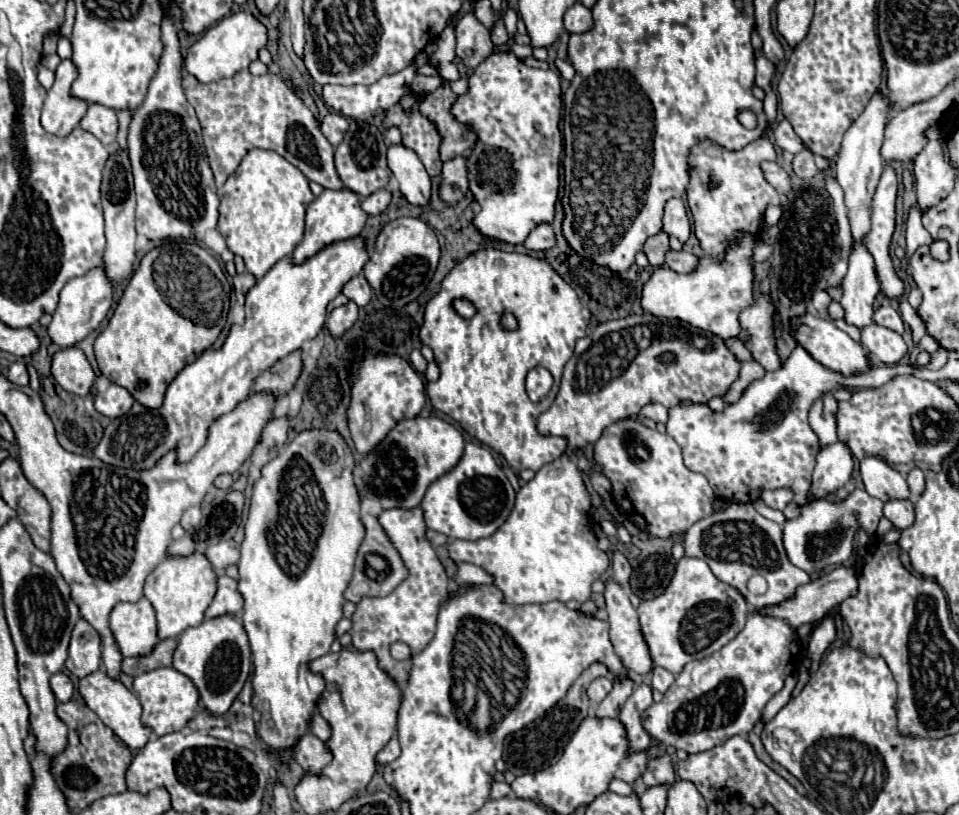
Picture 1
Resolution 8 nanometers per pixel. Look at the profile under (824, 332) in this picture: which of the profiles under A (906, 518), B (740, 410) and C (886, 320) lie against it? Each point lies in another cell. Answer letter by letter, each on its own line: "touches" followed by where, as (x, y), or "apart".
A: apart
B: touches (828, 366)
C: apart

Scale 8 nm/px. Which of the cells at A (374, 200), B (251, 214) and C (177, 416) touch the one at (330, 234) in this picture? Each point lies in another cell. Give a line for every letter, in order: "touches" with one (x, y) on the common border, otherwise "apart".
A: touches (363, 209)
B: touches (304, 227)
C: touches (321, 250)

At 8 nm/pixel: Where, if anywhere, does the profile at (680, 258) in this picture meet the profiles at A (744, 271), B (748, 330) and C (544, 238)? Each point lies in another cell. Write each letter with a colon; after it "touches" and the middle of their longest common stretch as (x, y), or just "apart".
A: touches (681, 273)
B: apart
C: apart

